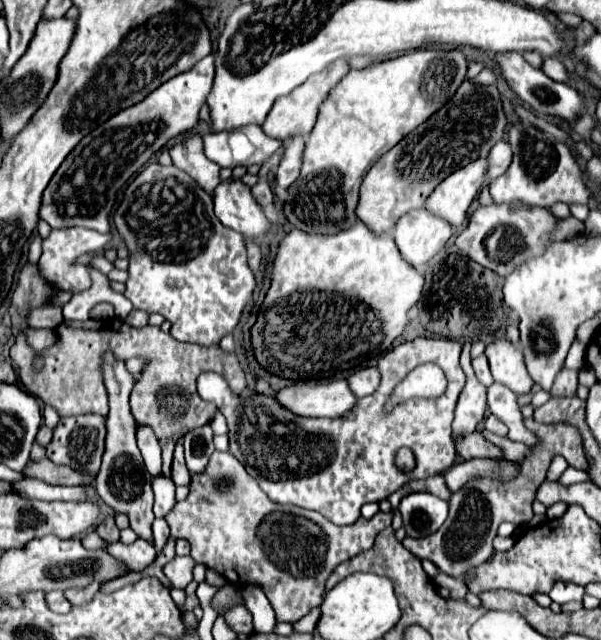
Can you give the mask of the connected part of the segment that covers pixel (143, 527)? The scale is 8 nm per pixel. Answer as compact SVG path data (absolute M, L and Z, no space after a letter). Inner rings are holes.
M111 351L103 353L101 361L101 373L103 381L109 393L109 415L107 415L107 441L105 441L105 455L103 465L97 473L95 489L99 497L117 513L123 513L129 517L131 529L147 541L153 541L151 537L151 523L153 523L153 491L151 491L151 475L145 469L141 451L135 441L135 423L129 411L129 395L135 385L133 375L127 371L125 361L117 359Z

